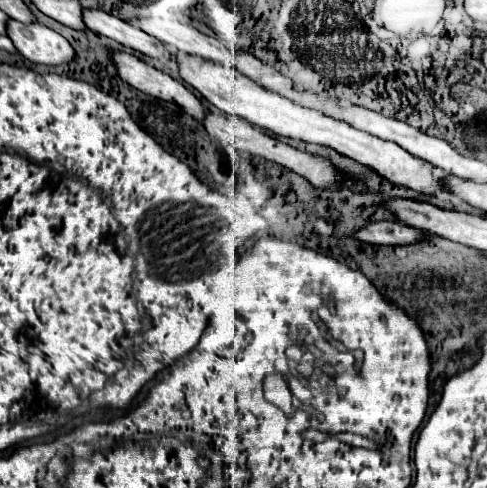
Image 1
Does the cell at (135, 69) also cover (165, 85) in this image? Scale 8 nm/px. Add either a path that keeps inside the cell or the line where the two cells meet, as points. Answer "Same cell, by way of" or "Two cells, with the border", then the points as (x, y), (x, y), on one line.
Same cell, by way of (150, 78)

